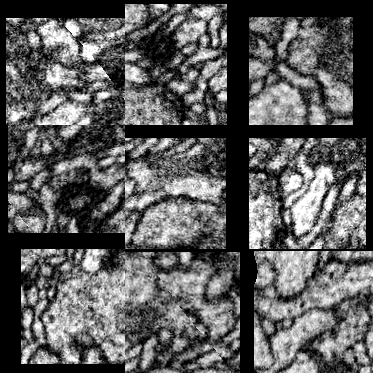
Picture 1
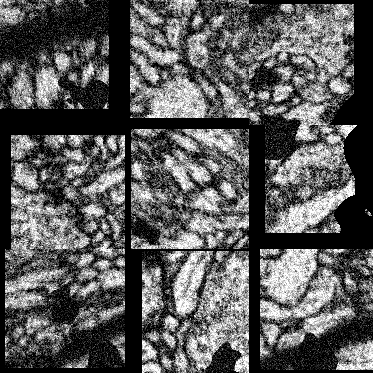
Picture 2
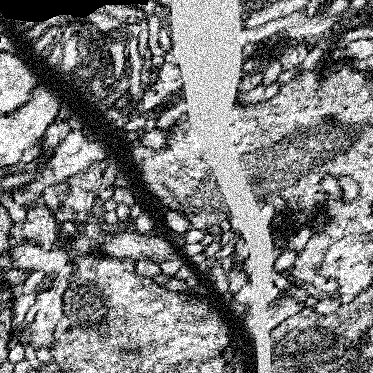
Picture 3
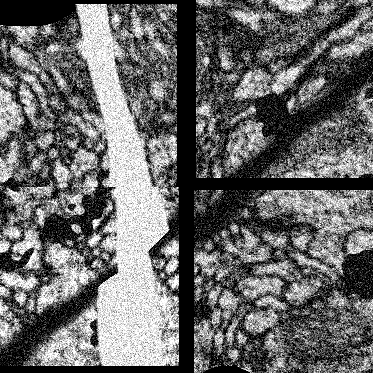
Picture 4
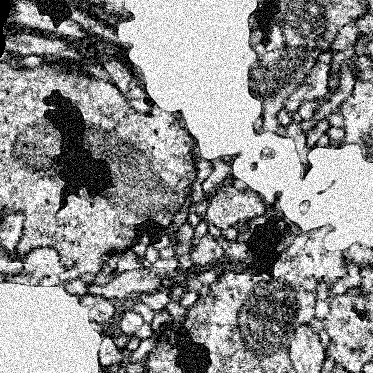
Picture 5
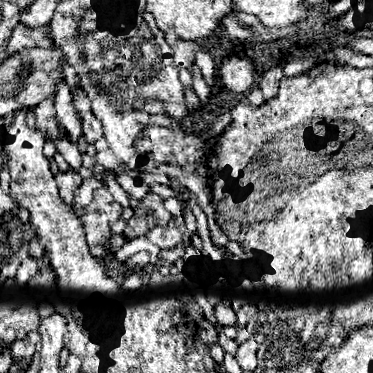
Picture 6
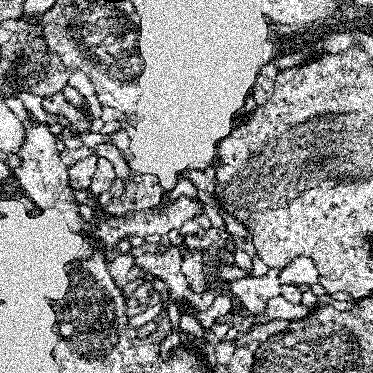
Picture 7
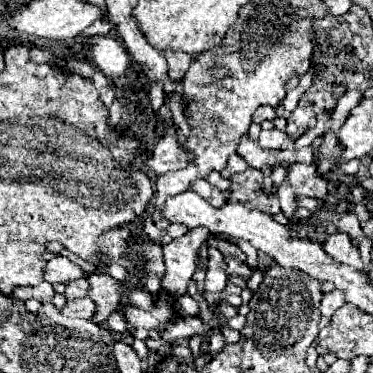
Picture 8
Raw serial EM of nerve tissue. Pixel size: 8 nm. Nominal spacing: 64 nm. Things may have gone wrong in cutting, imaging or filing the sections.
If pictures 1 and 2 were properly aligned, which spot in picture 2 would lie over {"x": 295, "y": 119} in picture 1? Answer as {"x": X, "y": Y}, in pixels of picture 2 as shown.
{"x": 189, "y": 113}

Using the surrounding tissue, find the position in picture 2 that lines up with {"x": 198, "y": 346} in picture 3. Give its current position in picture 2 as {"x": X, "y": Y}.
{"x": 62, "y": 247}

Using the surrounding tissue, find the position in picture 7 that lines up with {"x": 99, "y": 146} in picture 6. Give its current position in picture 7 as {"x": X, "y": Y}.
{"x": 112, "y": 121}

